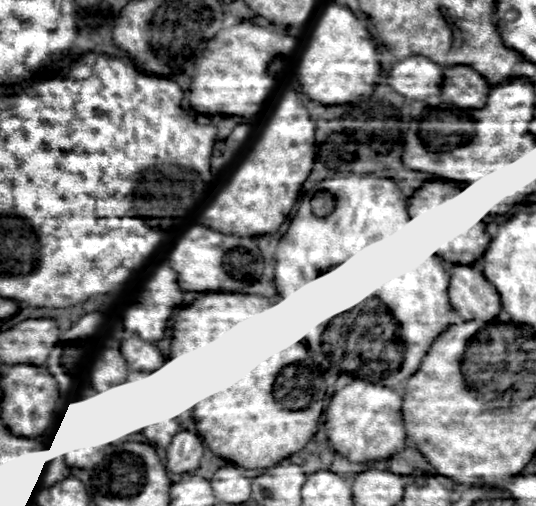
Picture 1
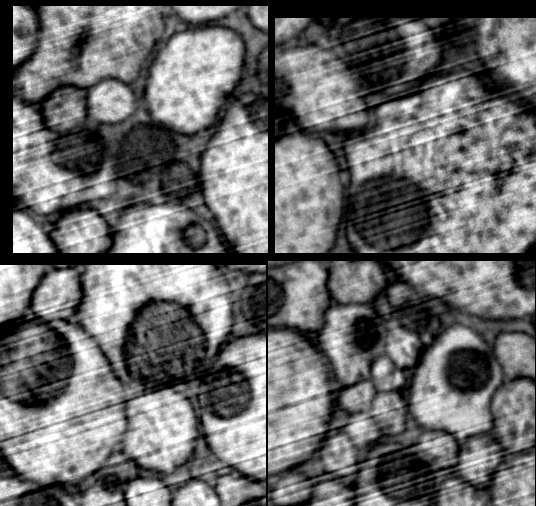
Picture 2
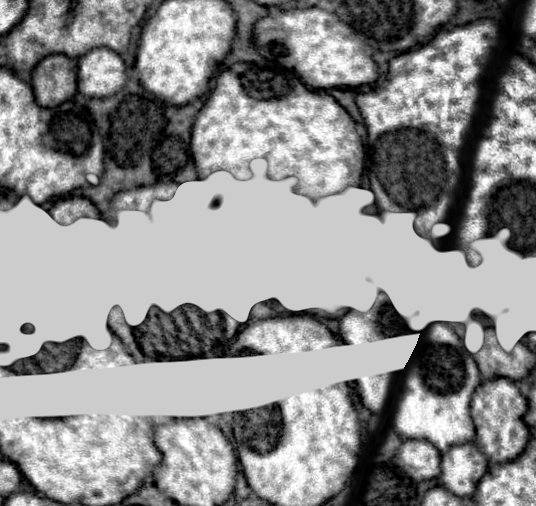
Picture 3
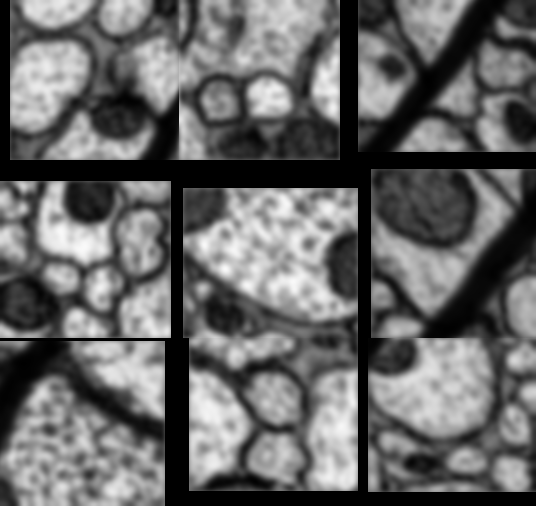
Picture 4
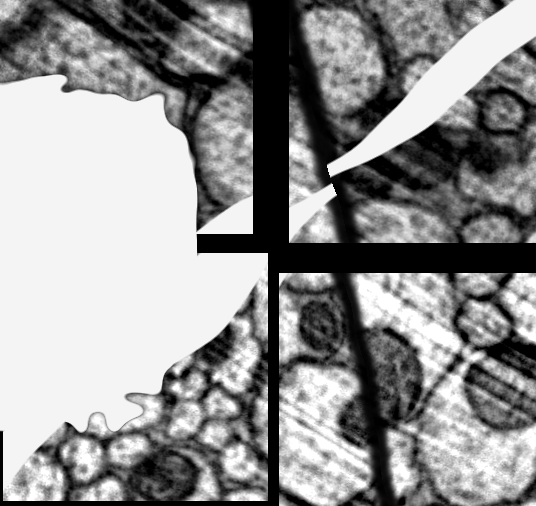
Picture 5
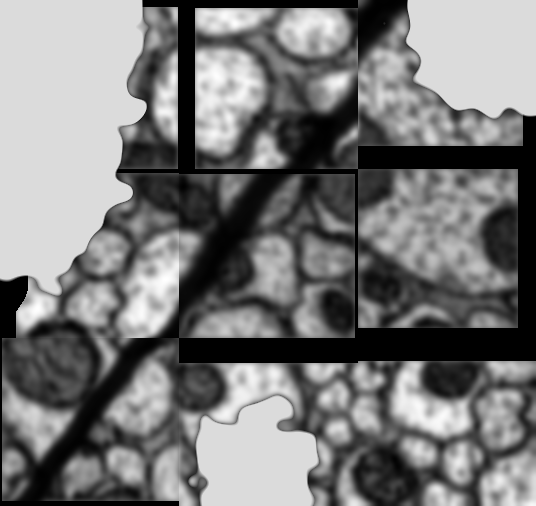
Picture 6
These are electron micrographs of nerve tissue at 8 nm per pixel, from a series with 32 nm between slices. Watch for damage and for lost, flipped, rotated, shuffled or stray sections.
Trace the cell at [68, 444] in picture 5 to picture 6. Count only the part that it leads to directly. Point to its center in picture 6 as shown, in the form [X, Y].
[463, 459]

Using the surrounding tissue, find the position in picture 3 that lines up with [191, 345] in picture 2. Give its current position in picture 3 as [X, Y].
[208, 326]

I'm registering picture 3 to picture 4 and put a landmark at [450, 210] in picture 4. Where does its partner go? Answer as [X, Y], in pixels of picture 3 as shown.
[58, 348]

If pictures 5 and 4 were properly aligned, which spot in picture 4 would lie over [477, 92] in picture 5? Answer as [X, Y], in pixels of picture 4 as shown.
[241, 80]

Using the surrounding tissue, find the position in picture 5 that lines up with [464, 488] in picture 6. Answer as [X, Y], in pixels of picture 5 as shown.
[80, 484]

